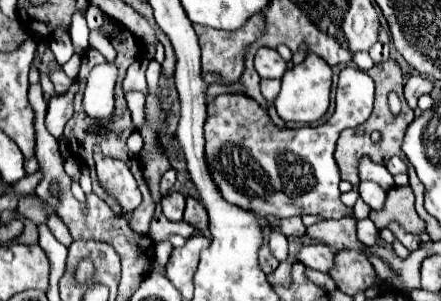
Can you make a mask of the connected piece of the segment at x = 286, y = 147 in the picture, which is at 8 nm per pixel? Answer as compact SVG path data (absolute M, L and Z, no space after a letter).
M345 67L339 75L337 97L335 97L335 115L317 127L301 127L279 131L269 115L251 99L239 95L219 95L207 105L207 121L205 121L205 157L211 169L215 183L219 185L221 195L243 209L251 209L261 217L277 215L277 217L303 217L303 215L319 215L321 219L341 219L347 215L347 207L341 201L339 191L339 167L333 159L335 141L339 133L347 127L361 125L373 109L373 79L359 69Z

